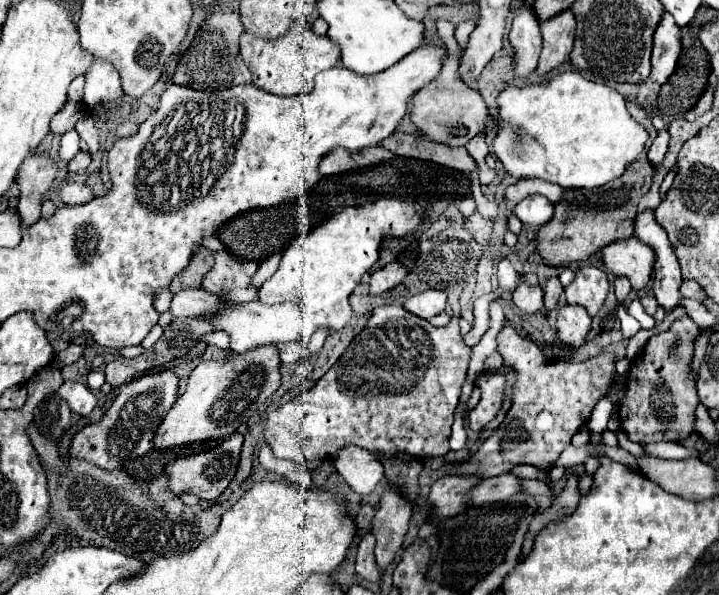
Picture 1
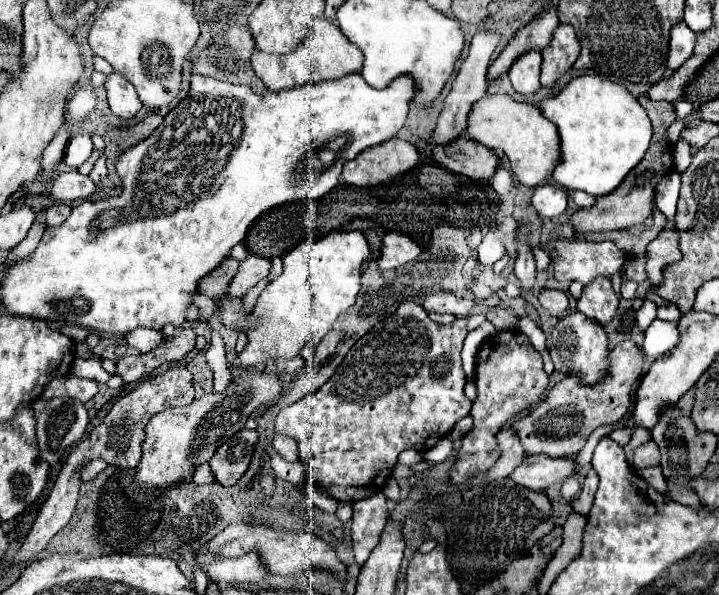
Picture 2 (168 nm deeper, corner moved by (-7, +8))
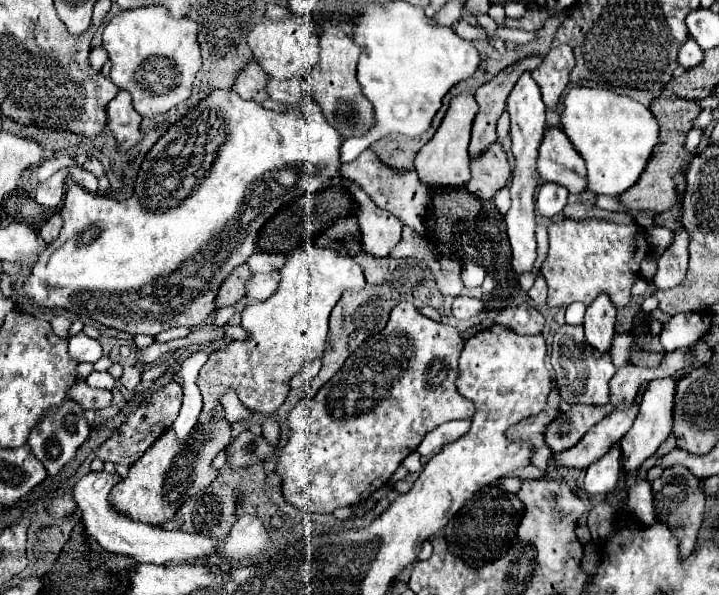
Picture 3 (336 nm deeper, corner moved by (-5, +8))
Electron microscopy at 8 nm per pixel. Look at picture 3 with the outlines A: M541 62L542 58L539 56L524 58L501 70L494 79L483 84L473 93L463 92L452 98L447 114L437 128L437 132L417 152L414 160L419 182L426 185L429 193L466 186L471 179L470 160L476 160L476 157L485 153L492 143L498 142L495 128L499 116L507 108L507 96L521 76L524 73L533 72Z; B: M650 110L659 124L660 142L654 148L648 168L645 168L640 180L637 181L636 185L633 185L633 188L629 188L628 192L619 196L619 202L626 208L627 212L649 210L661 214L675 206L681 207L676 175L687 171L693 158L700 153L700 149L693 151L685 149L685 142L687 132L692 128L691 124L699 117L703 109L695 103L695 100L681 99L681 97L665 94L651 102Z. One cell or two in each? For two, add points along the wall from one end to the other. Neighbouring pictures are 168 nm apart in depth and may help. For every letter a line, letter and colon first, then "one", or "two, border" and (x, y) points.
A: two, border (473, 93), (477, 110), (472, 121), (467, 148), (470, 159)
B: one

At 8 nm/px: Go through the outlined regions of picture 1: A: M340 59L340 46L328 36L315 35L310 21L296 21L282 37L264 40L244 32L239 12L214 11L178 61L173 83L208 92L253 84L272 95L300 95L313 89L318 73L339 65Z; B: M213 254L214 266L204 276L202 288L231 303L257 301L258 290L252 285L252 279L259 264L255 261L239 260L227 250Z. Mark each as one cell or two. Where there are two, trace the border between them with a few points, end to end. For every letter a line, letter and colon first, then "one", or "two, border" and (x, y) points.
A: two, border (243, 31), (238, 39), (238, 54), (252, 75), (252, 83)
B: one

